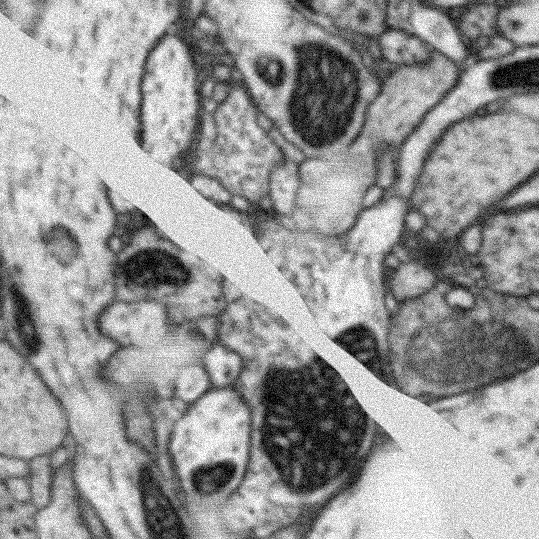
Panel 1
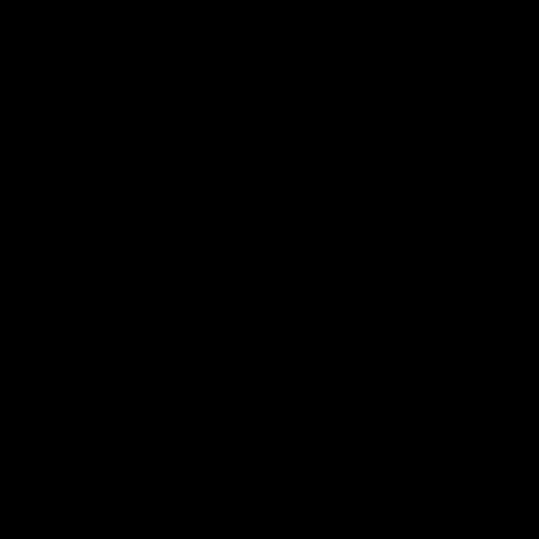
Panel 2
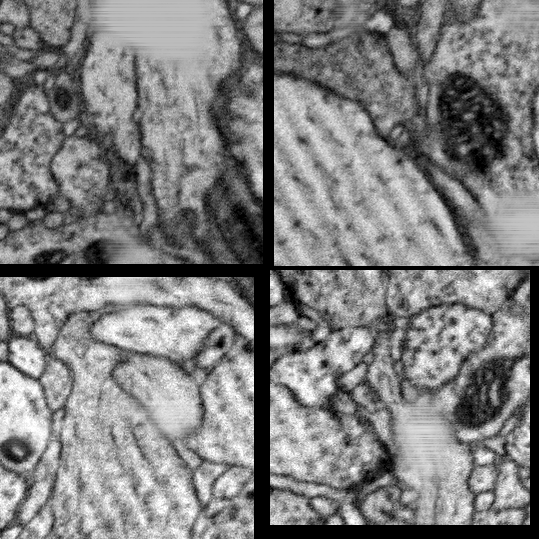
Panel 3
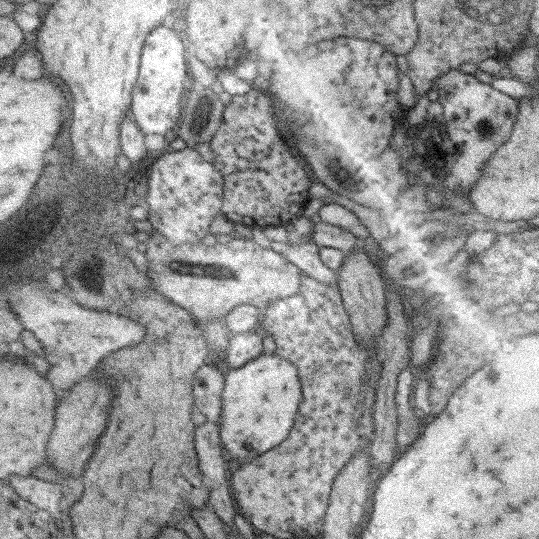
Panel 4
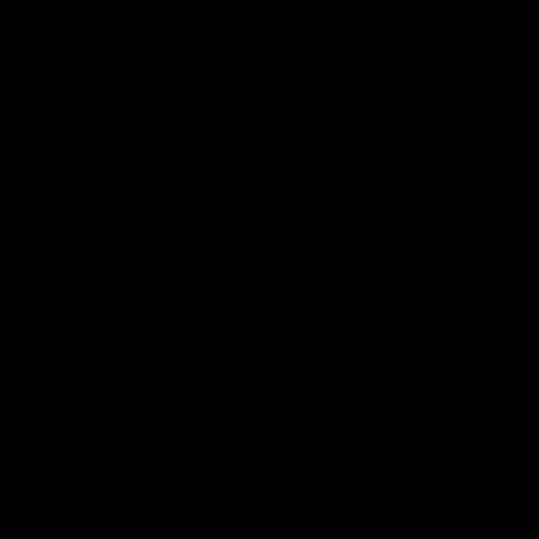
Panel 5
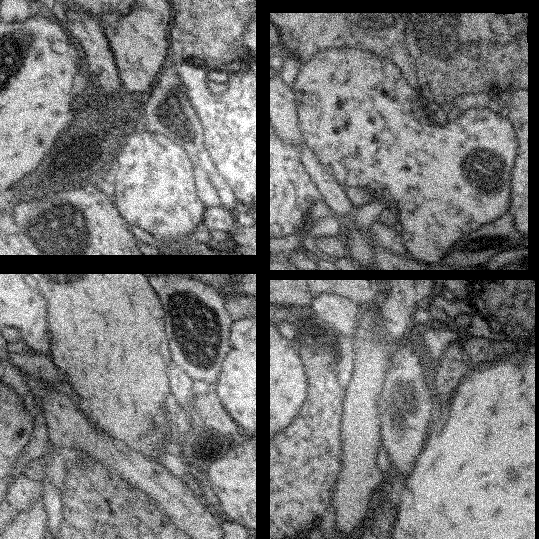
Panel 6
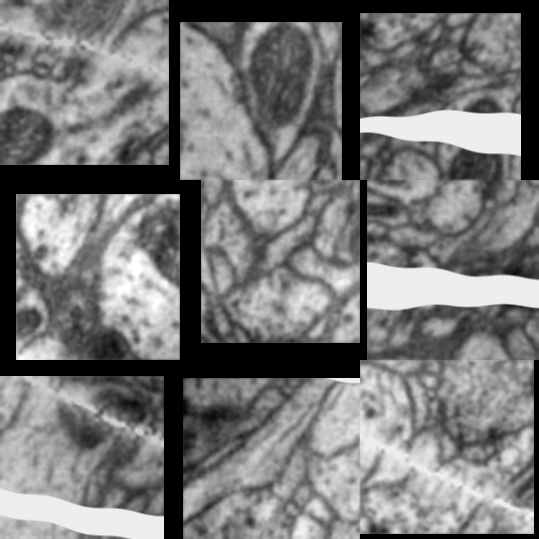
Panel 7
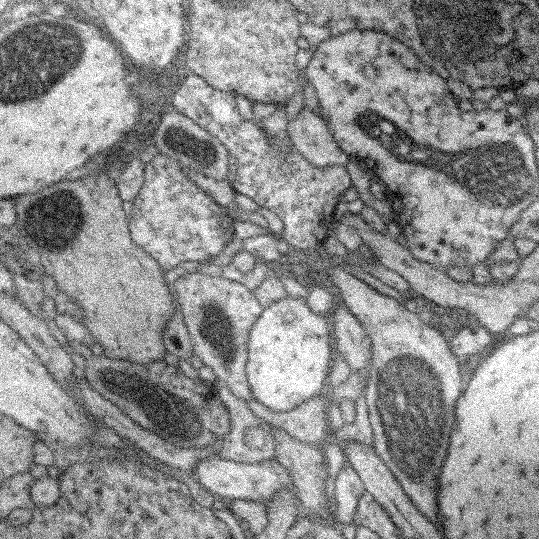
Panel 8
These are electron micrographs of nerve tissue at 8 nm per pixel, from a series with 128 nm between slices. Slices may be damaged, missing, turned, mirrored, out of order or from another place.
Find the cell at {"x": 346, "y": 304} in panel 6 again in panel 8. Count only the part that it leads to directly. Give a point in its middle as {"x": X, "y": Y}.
{"x": 355, "y": 344}

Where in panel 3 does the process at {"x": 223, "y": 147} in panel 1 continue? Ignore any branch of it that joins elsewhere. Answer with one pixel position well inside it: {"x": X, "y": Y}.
{"x": 14, "y": 175}

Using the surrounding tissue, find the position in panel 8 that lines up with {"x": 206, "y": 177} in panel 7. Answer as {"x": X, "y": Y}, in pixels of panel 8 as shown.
{"x": 483, "y": 500}

